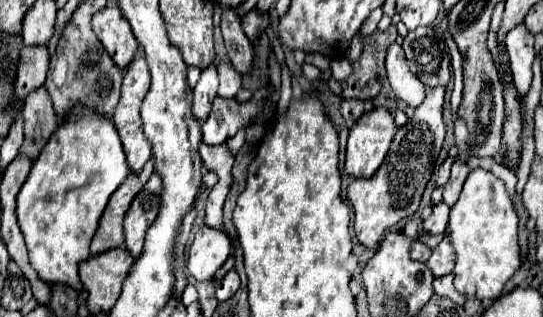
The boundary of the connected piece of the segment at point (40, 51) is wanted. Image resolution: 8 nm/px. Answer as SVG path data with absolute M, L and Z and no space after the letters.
M48 46L22 48L18 76L16 76L16 98L26 98L28 92L42 86L50 68L50 52Z

